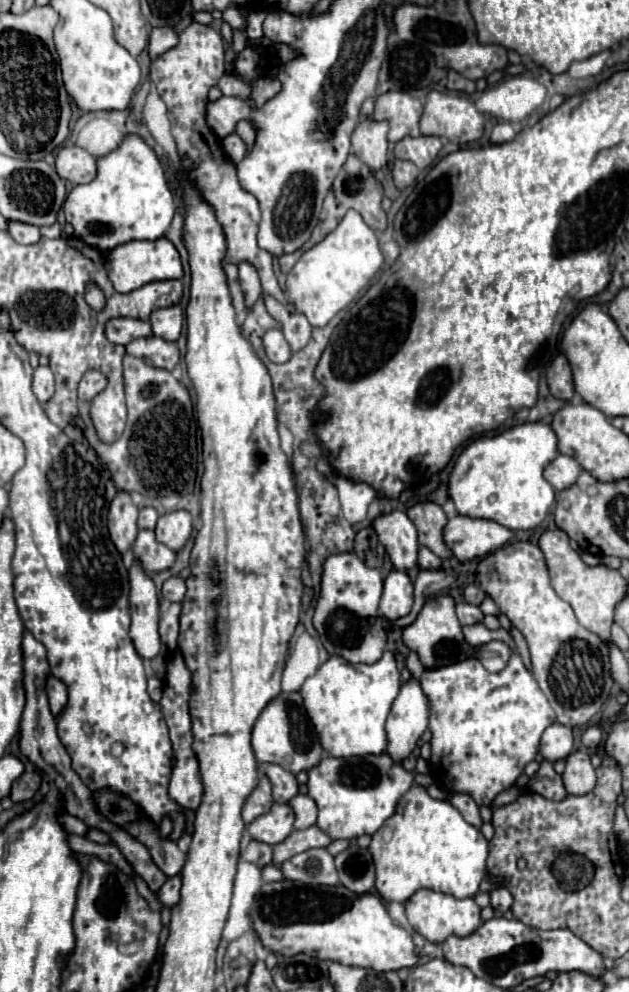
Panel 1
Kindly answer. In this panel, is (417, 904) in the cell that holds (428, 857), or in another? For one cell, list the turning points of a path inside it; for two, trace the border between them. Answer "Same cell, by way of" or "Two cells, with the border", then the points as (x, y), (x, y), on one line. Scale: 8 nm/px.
Two cells, with the border (404, 903), (420, 889), (439, 891), (460, 899), (473, 897)

